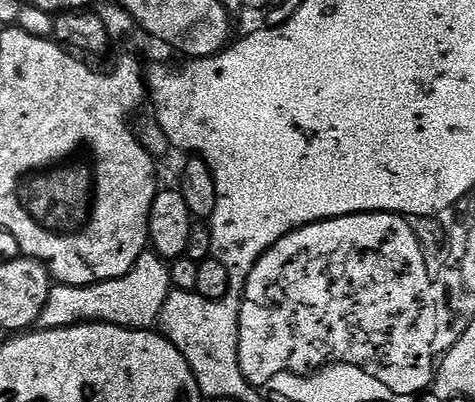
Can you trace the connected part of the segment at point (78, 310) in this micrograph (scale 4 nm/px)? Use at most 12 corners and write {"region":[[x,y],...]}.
{"region":[[139,255],[119,279],[54,284],[39,325],[152,330],[169,265]]}

